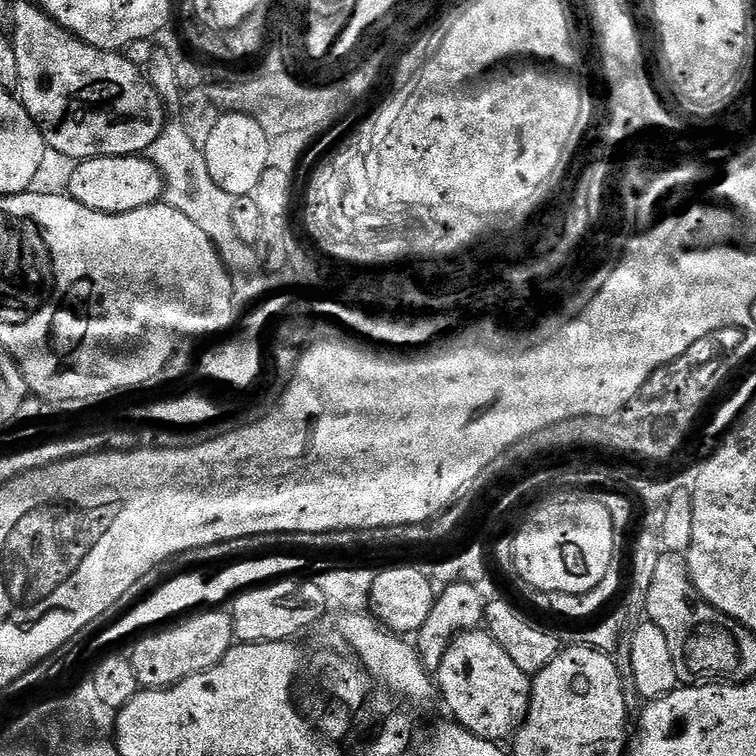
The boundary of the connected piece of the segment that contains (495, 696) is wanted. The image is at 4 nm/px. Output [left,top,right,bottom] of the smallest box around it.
[434,630,532,742]

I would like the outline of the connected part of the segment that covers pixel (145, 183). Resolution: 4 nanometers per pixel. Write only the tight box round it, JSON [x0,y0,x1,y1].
[67,155,164,212]

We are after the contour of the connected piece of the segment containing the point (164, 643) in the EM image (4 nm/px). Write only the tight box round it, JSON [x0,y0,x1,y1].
[130,610,233,689]

